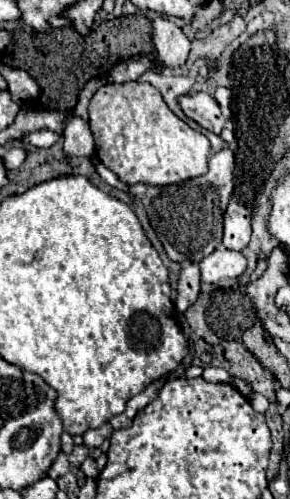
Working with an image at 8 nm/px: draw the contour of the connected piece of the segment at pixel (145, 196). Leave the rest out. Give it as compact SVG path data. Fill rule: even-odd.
M227 147L209 157L209 171L205 175L193 177L177 185L165 185L165 187L153 187L143 183L127 185L103 163L97 163L97 173L103 177L107 185L119 191L137 195L143 201L151 227L157 231L157 237L163 243L169 259L183 265L185 261L199 263L203 257L213 253L221 243L223 213L233 193L233 171L235 171L235 157L233 157L233 151Z

